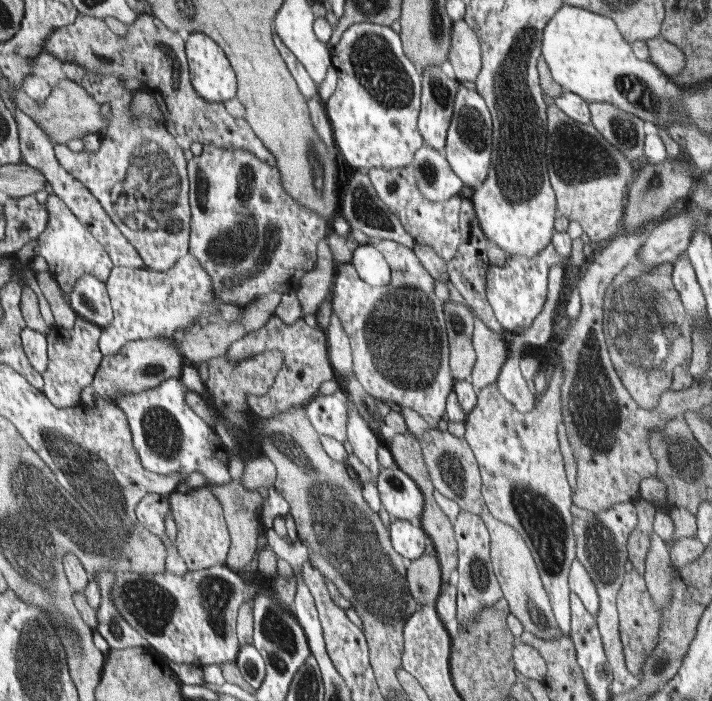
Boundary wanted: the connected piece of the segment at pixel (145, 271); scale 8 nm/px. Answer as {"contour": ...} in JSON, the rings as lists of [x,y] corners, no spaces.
{"contour":[[[190,254],[182,256],[172,268],[164,272],[156,272],[147,267],[114,267],[106,279],[105,286],[113,309],[113,321],[103,328],[103,334],[99,340],[100,349],[104,355],[118,354],[127,342],[140,339],[162,339],[178,348],[182,335],[216,318],[221,308],[221,302],[218,301],[217,294],[214,294],[212,276],[209,275],[208,269],[202,268],[201,261]]]}

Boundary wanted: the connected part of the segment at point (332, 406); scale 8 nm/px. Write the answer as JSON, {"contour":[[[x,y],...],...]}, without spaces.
{"contour":[[[344,394],[316,396],[305,405],[305,409],[319,436],[330,436],[342,444],[348,441],[347,399]]]}

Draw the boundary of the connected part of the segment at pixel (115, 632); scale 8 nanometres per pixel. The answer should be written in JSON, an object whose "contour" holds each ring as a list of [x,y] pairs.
{"contour":[[[100,571],[93,574],[101,592],[101,602],[97,610],[97,632],[106,640],[109,650],[124,650],[128,648],[147,647],[149,642],[140,633],[135,632],[130,623],[118,612],[111,601],[111,586],[118,573]]]}

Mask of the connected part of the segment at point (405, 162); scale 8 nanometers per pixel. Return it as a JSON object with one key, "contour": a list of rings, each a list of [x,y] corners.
{"contour":[[[370,23],[351,24],[332,48],[332,64],[337,68],[337,87],[325,102],[325,109],[332,122],[338,150],[344,160],[356,169],[384,168],[393,170],[409,168],[422,146],[420,131],[420,76],[412,61],[404,56],[400,36],[390,25]]]}

